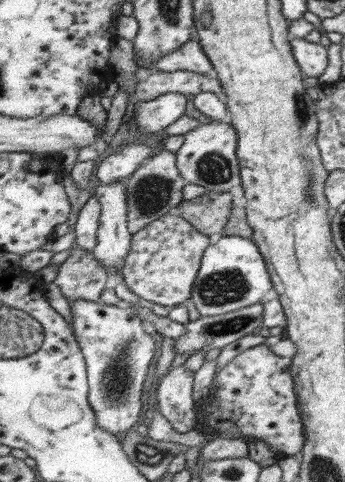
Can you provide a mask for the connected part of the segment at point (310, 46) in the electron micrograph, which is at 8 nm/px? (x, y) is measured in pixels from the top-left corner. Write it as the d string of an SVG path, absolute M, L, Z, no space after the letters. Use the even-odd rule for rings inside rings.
M304 38L292 41L294 56L307 77L319 78L329 66L328 51L320 43Z

